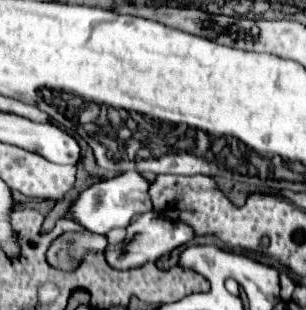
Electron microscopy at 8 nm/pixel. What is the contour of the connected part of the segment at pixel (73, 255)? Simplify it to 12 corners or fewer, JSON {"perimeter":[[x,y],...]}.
{"perimeter":[[91,230],[57,236],[47,262],[73,272],[89,254],[99,254],[107,238]]}

